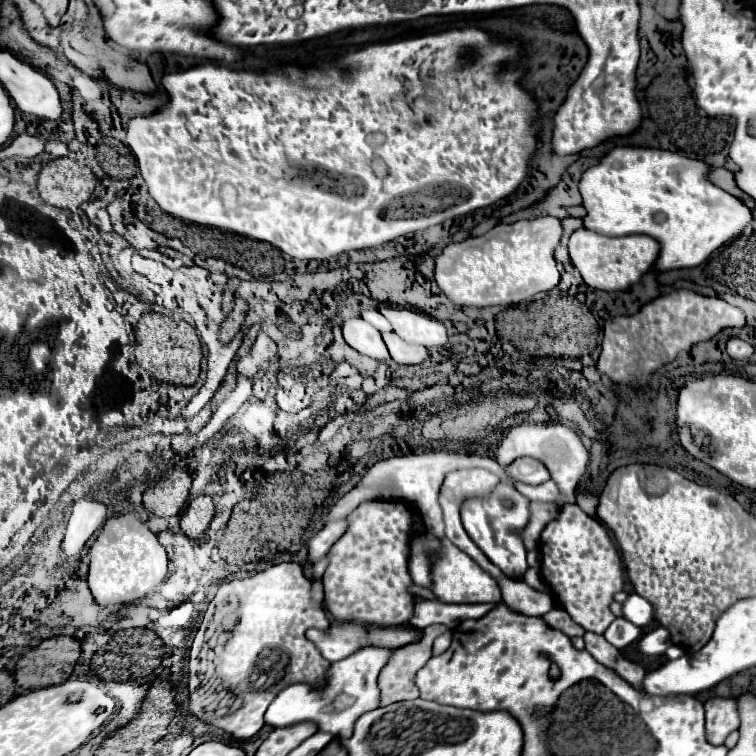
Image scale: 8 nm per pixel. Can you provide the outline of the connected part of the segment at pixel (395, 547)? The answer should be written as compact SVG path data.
M365 502L349 516L347 532L329 550L329 566L323 574L325 606L337 622L367 622L371 626L401 626L411 620L415 598L409 594L411 576L407 572L409 540L413 532L413 510L405 502Z

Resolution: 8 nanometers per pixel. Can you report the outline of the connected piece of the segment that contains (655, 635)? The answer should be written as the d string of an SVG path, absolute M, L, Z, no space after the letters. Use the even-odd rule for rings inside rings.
M659 626L639 640L639 652L645 656L661 656L669 648L669 632Z

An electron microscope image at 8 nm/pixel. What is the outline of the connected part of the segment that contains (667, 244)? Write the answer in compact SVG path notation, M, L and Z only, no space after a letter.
M613 148L599 166L589 168L579 190L587 216L585 228L605 236L647 234L661 246L655 270L695 268L751 222L751 210L707 178L709 166L667 150Z

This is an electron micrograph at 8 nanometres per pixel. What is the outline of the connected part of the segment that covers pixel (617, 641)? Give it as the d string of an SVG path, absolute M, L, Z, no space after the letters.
M615 618L613 622L611 622L611 626L605 630L605 640L609 642L609 644L613 644L617 650L623 650L623 648L627 648L631 642L635 642L637 638L639 638L639 634L641 634L641 630L635 626L635 624L631 624L631 622L627 622L627 620L623 620L623 618Z

